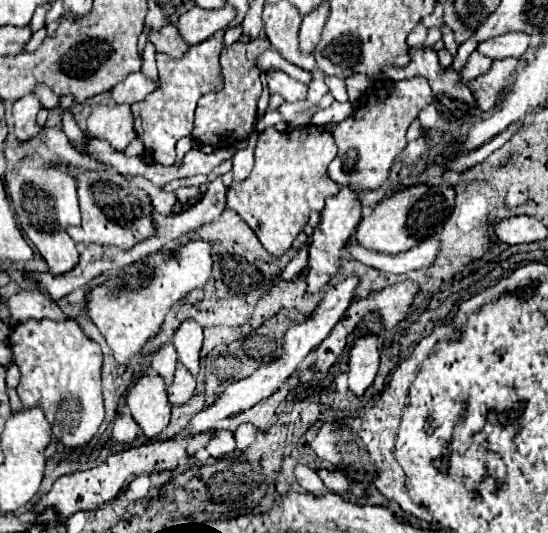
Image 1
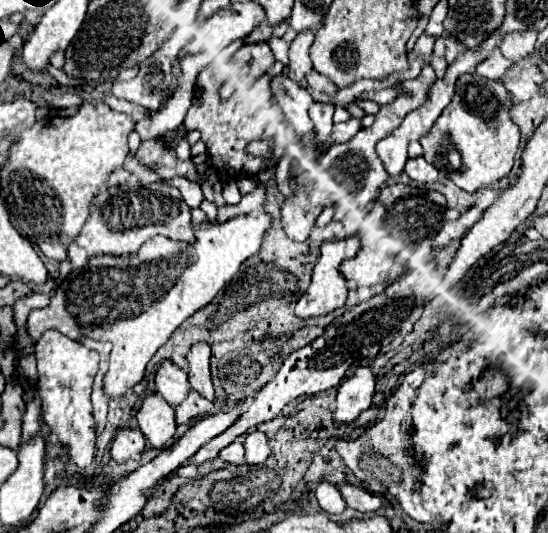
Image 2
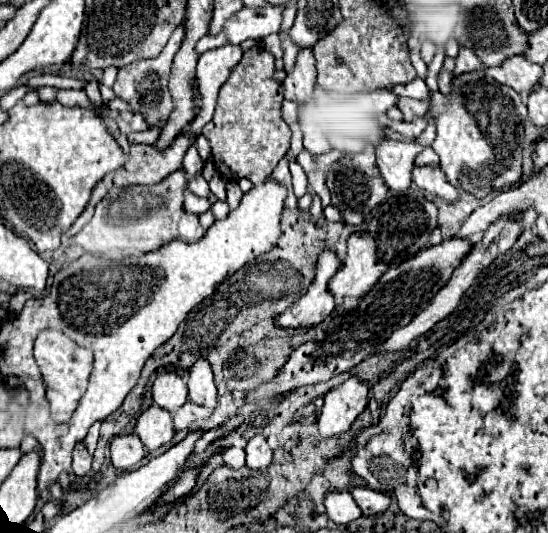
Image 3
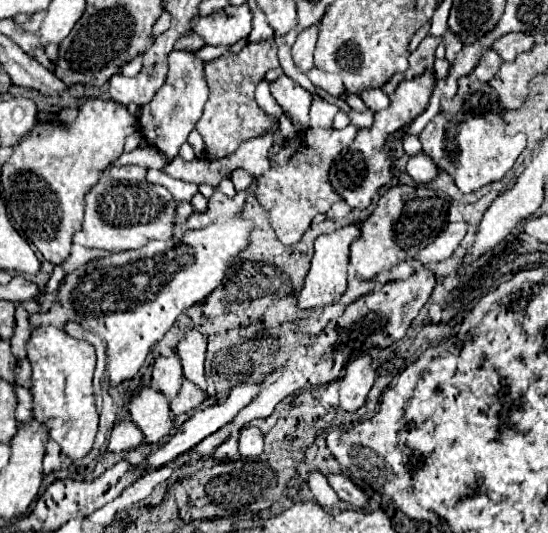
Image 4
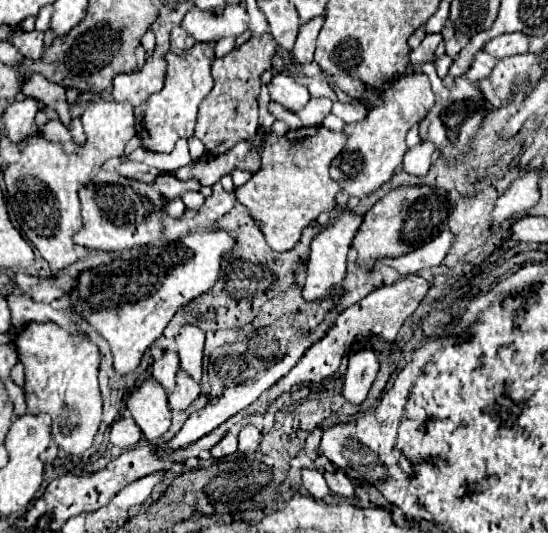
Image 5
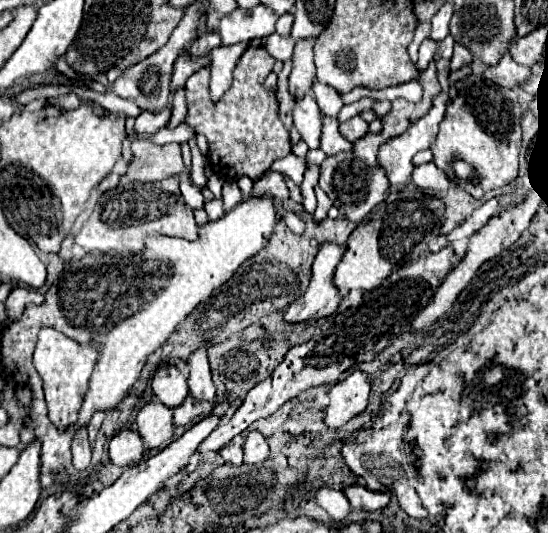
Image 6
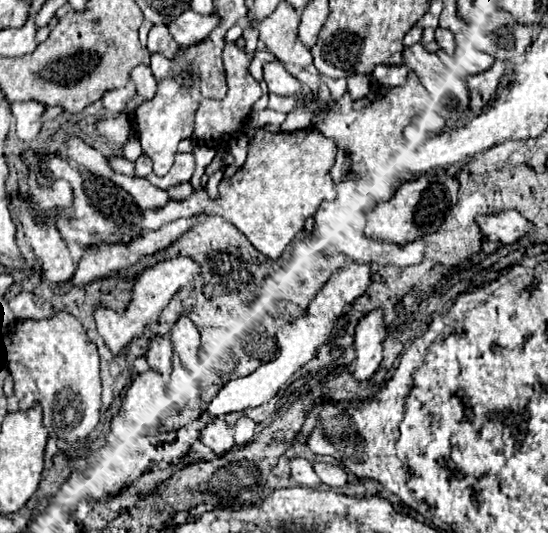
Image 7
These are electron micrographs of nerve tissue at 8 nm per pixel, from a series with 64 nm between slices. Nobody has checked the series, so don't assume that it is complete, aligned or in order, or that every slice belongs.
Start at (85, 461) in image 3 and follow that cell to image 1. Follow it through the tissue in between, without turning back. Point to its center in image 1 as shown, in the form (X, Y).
(61, 369)

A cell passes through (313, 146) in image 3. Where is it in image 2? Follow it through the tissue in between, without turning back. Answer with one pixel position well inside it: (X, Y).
(296, 101)

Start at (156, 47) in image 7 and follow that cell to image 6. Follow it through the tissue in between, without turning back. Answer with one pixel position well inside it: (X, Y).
(207, 41)

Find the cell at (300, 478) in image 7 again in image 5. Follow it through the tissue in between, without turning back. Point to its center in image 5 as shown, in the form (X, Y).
(313, 481)

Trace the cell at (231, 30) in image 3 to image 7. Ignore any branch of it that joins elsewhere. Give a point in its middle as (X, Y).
(189, 27)

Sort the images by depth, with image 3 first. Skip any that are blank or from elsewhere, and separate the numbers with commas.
3, 6, 2, 4, 5, 1, 7

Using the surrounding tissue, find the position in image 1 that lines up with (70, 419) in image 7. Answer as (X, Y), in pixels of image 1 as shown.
(73, 416)

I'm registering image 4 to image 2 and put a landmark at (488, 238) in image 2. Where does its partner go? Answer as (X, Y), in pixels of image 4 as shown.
(491, 241)

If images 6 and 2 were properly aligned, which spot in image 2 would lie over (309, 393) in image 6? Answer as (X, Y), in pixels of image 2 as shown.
(312, 396)

